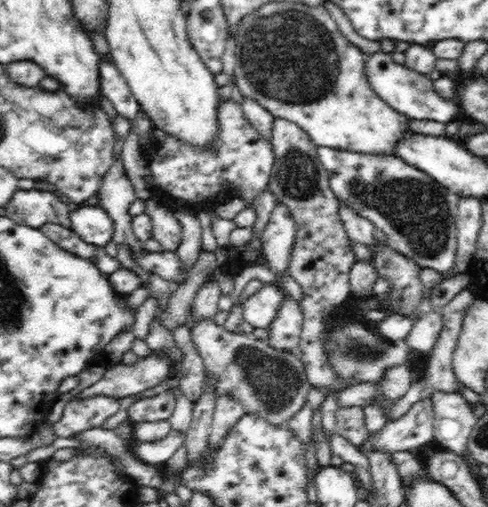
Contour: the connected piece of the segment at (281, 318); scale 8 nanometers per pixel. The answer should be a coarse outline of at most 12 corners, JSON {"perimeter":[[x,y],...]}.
{"perimeter":[[285,294],[277,317],[267,327],[266,342],[291,352],[300,343],[304,313]]}

